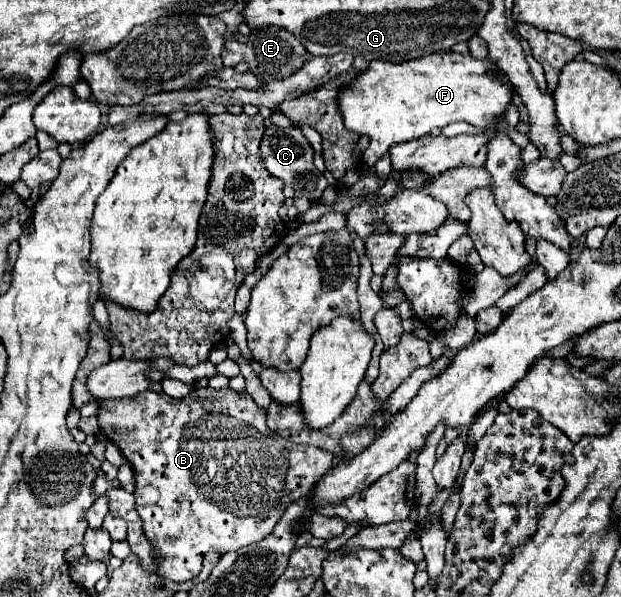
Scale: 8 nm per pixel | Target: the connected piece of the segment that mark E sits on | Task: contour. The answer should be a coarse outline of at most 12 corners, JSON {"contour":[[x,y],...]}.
{"contour":[[281,26],[227,40],[225,66],[247,62],[263,82],[285,80],[309,52]]}

